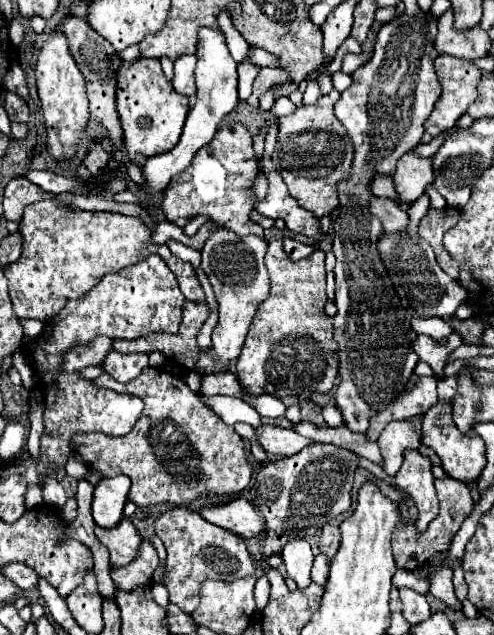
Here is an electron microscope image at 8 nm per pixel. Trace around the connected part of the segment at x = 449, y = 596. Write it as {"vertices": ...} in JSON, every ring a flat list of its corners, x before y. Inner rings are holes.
{"vertices":[[442,567,442,569,432,577,430,593,432,593,440,603,444,603,446,607,450,607,450,609,454,609,454,611,460,611,460,609,462,609,462,603,456,599,454,589,452,589,452,569]]}

